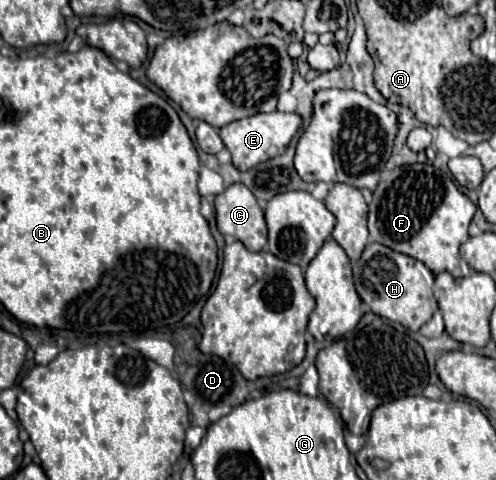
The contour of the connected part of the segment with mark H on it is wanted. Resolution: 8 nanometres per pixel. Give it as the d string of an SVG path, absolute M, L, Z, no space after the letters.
M370 242L360 260L354 264L354 284L362 302L366 302L374 314L398 322L412 332L426 324L434 314L430 288L418 270L418 260L394 252L378 242Z

